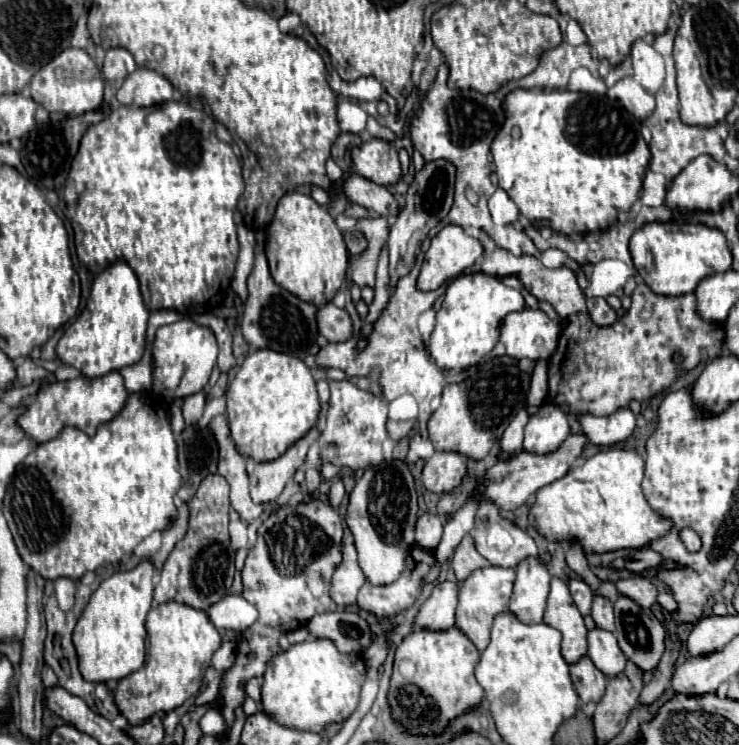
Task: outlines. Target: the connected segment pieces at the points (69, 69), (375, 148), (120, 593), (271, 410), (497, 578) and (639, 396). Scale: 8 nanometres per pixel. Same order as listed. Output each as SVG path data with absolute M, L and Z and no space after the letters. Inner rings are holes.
M65 49L33 75L29 89L35 103L45 107L47 111L65 113L71 117L93 111L103 101L103 81L99 77L97 63L83 49Z
M371 139L355 147L351 157L357 173L377 185L395 185L403 175L397 151L383 139Z
M145 559L135 569L115 573L101 581L83 609L75 631L73 645L79 659L79 671L85 681L107 683L119 681L145 663L145 617L153 601L153 565Z
M259 349L245 357L225 397L229 429L237 451L255 461L273 461L281 457L295 441L315 427L321 409L309 367L297 357L271 349Z
M491 565L491 567L485 567L485 569L477 569L461 585L457 613L455 613L455 627L463 635L467 635L479 651L483 651L489 645L489 631L491 631L495 615L507 611L513 581L515 581L515 571L513 569L503 569L503 567Z
M641 283L631 301L629 311L615 325L599 329L587 313L575 313L561 327L559 345L549 359L547 401L569 415L573 433L581 429L579 419L585 413L611 415L621 407L629 407L633 399L647 401L681 375L721 353L723 325L701 319L695 295L663 297ZM677 353L681 355L679 365L673 361Z

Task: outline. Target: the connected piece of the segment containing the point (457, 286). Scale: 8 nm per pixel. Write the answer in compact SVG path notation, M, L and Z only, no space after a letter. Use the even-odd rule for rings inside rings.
M485 273L461 275L447 287L445 301L437 313L437 325L429 339L429 353L441 369L467 369L481 361L499 341L499 327L507 313L525 309L523 295Z

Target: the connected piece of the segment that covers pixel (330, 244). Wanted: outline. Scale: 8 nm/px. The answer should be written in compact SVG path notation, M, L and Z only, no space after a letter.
M299 191L285 193L279 199L273 223L267 229L265 255L273 281L297 295L301 301L315 303L317 307L329 303L335 297L349 265L343 235L329 211L315 203L311 195Z

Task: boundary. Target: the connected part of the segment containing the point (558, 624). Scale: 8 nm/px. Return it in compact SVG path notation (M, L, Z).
M559 577L551 579L551 591L547 597L543 623L563 633L561 655L569 665L577 663L587 655L587 629L583 617L571 601L567 583Z

